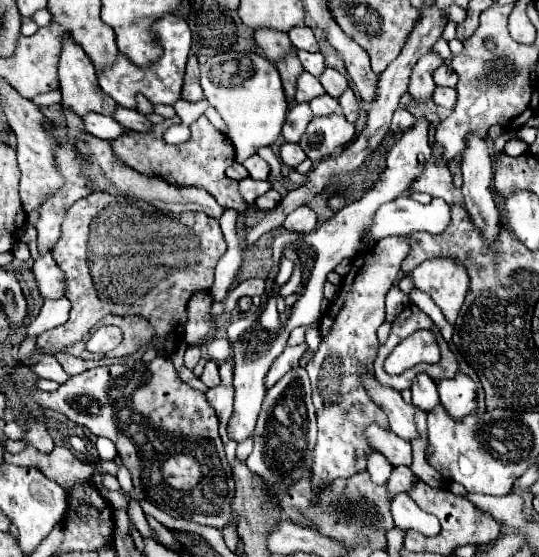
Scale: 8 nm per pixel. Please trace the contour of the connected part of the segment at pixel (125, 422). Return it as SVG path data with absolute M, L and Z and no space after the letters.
M156 357L150 363L126 359L124 363L94 367L80 375L72 375L58 391L34 391L32 395L42 407L66 415L70 421L88 427L94 435L106 437L116 445L134 481L134 491L128 493L128 497L146 499L172 517L182 517L220 531L230 523L238 525L238 515L232 509L236 491L234 477L218 435L218 415L210 409L202 391L196 391L178 377L170 357Z

